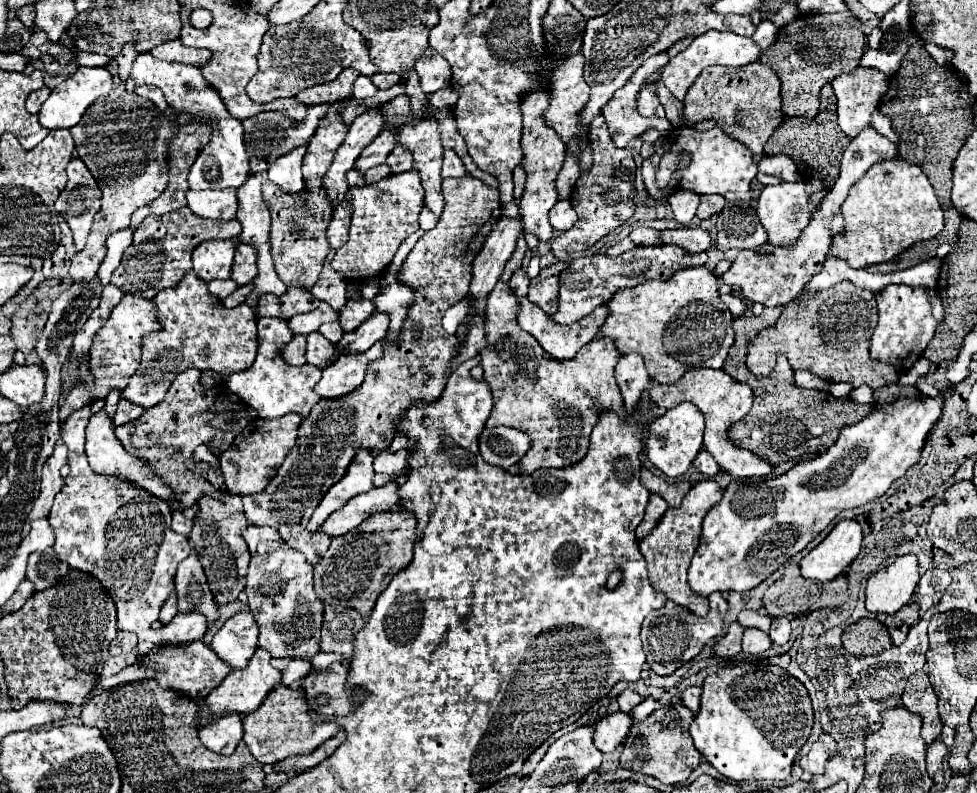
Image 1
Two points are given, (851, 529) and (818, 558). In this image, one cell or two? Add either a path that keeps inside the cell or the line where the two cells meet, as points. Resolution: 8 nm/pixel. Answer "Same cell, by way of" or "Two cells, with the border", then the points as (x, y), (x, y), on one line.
Same cell, by way of (838, 551)

